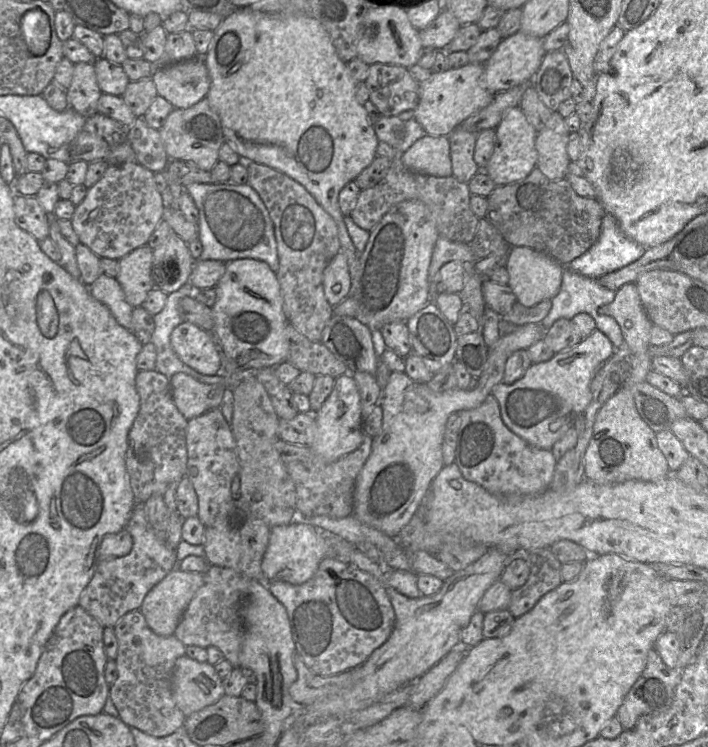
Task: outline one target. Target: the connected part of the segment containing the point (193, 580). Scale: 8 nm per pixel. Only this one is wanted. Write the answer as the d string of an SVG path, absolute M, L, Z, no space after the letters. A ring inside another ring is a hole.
M176 568L146 594L139 611L156 635L174 634L203 579L204 572L186 572Z

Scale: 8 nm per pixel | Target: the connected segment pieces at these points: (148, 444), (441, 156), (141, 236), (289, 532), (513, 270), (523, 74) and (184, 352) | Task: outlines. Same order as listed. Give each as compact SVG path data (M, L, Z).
M138 370L135 377L140 405L128 433L126 470L136 503L144 503L152 495L163 495L171 484L186 475L188 420L175 405L170 379L156 370Z
M430 136L417 140L407 151L399 154L404 166L412 172L448 177L452 173L450 142L447 136Z
M137 162L109 164L101 179L75 207L72 227L80 243L98 257L120 259L146 245L163 217L162 195L156 189L154 173Z
M301 518L287 525L270 528L269 543L261 563L265 583L284 581L298 585L308 581L324 558L335 555L331 543L323 537L321 531L327 530L317 529Z
M524 246L511 247L506 269L509 274L508 286L517 301L525 307L532 307L544 300L552 300L559 292L565 266L554 258Z
M522 31L502 39L495 52L484 63L484 86L491 93L499 93L518 85L529 84L539 69L545 54L543 39Z
M183 321L170 335L170 343L179 359L204 375L216 375L220 371L221 353L212 333Z

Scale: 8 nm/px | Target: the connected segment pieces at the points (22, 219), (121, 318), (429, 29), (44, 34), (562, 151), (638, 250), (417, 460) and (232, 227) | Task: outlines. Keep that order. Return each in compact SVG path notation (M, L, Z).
M14 196L14 213L17 225L30 233L37 241L49 236L50 218L36 196Z
M102 273L88 288L91 295L109 309L121 326L132 331L133 307L126 301L125 294L115 277Z
M442 9L436 19L419 31L422 46L446 49L460 27L458 20L449 11Z
M33 9L21 19L21 31L29 51L35 56L46 53L51 41L48 15L41 9Z
M552 112L545 127L537 133L537 168L550 180L565 179L571 162L567 153L569 132L564 118Z
M606 213L597 242L583 255L572 260L567 267L585 277L598 279L636 261L646 249L628 238L617 219Z
M532 323L517 326L511 333L501 336L489 347L486 367L478 378L478 386L473 390L456 387L444 392L435 392L426 383L415 382L405 372L391 372L379 402L383 409L381 432L373 437L371 453L357 476L352 514L363 524L396 538L409 523L422 499L429 492L431 482L444 466L442 448L445 426L450 414L479 407L491 394L492 388L502 382L507 359L514 352L527 350L544 338L545 332L541 324Z
M192 183L184 187L199 212L198 239L203 250L198 260L229 262L252 258L266 262L273 272L279 269L273 222L258 193L247 183Z

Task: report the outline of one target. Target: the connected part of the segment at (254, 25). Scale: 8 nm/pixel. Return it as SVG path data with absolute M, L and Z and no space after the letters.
M239 10L227 17L223 17L221 24L213 31L213 38L209 49L203 57L211 80L206 98L211 109L219 116L225 142L228 142L241 161L255 162L278 170L301 184L316 200L316 202L333 218L338 228L341 250L347 259L350 279L353 280L359 265L359 254L356 250L347 227L344 215L341 212L338 196L341 189L355 178L377 157L376 149L379 140L376 136L374 125L371 124L368 114L355 96L356 82L352 78L347 64L337 55L331 38L323 25L315 18L293 15L271 15L255 10Z

